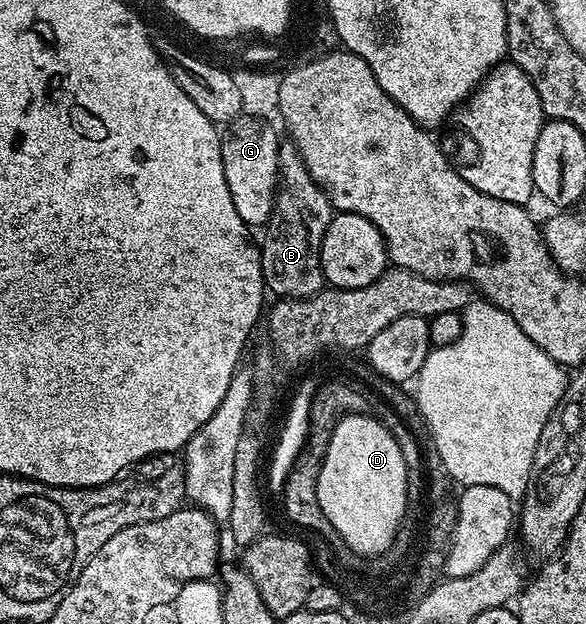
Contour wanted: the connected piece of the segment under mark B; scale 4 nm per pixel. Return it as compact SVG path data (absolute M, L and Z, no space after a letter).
M283 142L279 145L279 176L275 188L275 201L273 202L272 213L265 227L262 229L263 244L259 248L259 261L263 271L263 283L268 293L276 292L276 297L284 300L300 300L306 296L312 296L322 292L325 287L323 268L319 264L321 254L321 242L325 238L325 230L329 226L333 209L329 198L321 190L321 186L311 175L301 158L301 154L295 145L290 142Z

